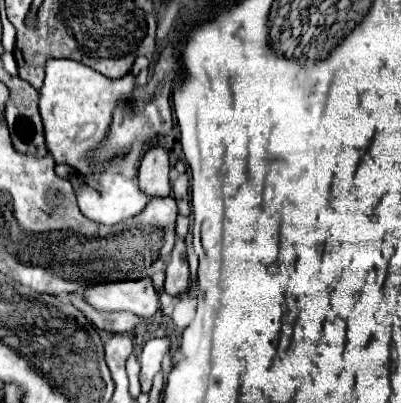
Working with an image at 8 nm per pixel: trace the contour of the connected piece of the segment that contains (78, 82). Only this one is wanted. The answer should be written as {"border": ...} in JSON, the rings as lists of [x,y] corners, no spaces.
{"border":[[[47,60],[45,82],[39,90],[39,112],[45,124],[47,150],[53,154],[55,162],[65,162],[73,166],[79,174],[87,176],[101,176],[105,170],[117,168],[127,154],[121,152],[119,156],[111,156],[99,162],[95,158],[95,152],[107,140],[113,110],[119,106],[119,102],[127,102],[133,98],[133,88],[133,74],[111,80],[75,60]]]}

